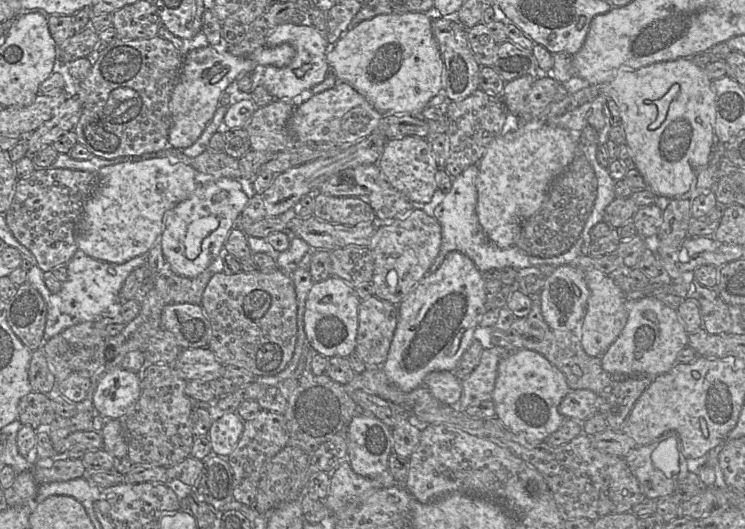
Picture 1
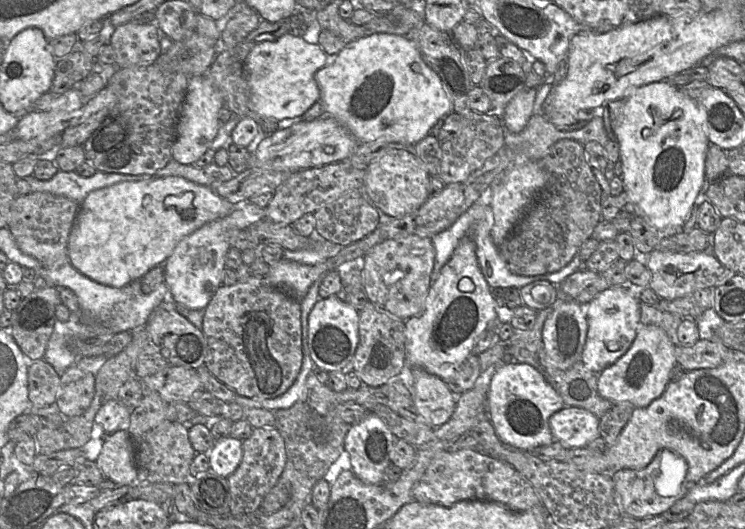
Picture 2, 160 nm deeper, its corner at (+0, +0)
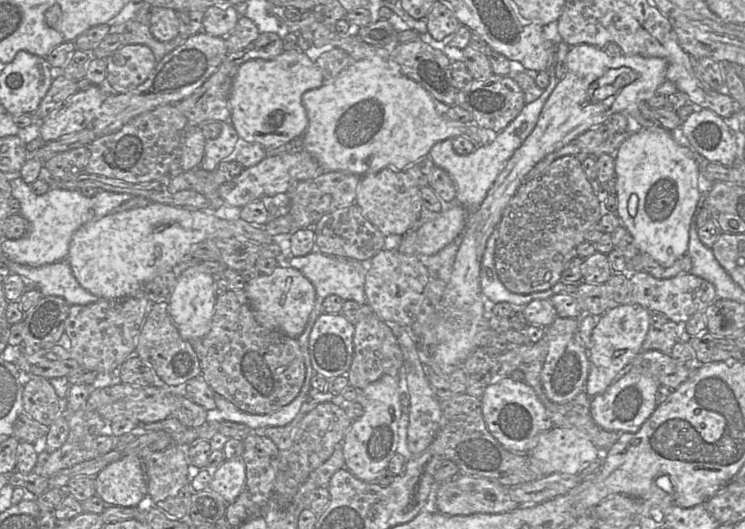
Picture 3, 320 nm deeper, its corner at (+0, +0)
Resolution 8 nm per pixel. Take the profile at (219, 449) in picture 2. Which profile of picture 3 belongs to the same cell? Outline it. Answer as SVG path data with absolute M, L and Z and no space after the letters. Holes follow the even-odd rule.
M242 458L224 460L213 473L210 488L229 504L236 500L245 486L245 465Z

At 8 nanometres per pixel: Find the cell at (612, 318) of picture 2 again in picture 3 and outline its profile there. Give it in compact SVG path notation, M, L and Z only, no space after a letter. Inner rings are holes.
M617 304L603 313L591 335L588 352L589 372L585 391L592 398L603 393L619 373L642 351L642 345L650 329L649 311L637 304Z

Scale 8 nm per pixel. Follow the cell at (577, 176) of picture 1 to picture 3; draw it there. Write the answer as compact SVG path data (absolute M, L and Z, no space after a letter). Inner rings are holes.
M574 156L560 157L537 177L526 179L504 210L498 224L499 237L495 248L495 266L502 284L510 292L521 295L549 290L560 281L562 272L575 257L577 246L603 213L604 205L598 201L582 168L582 163Z

